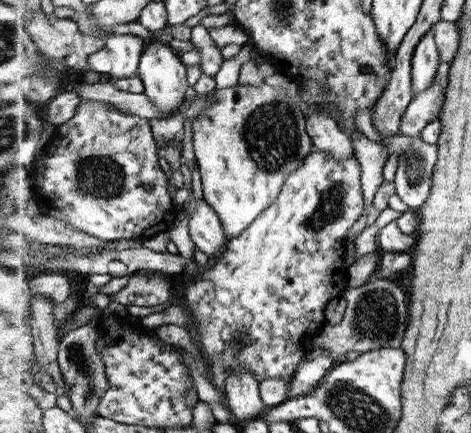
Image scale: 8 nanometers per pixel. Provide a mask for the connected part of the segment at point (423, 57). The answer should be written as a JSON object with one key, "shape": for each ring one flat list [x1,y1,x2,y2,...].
{"shape":[[431,26,431,28,421,36,413,51,410,60,410,73,414,94,429,88,429,86,434,83,440,59,434,38,434,28]]}

